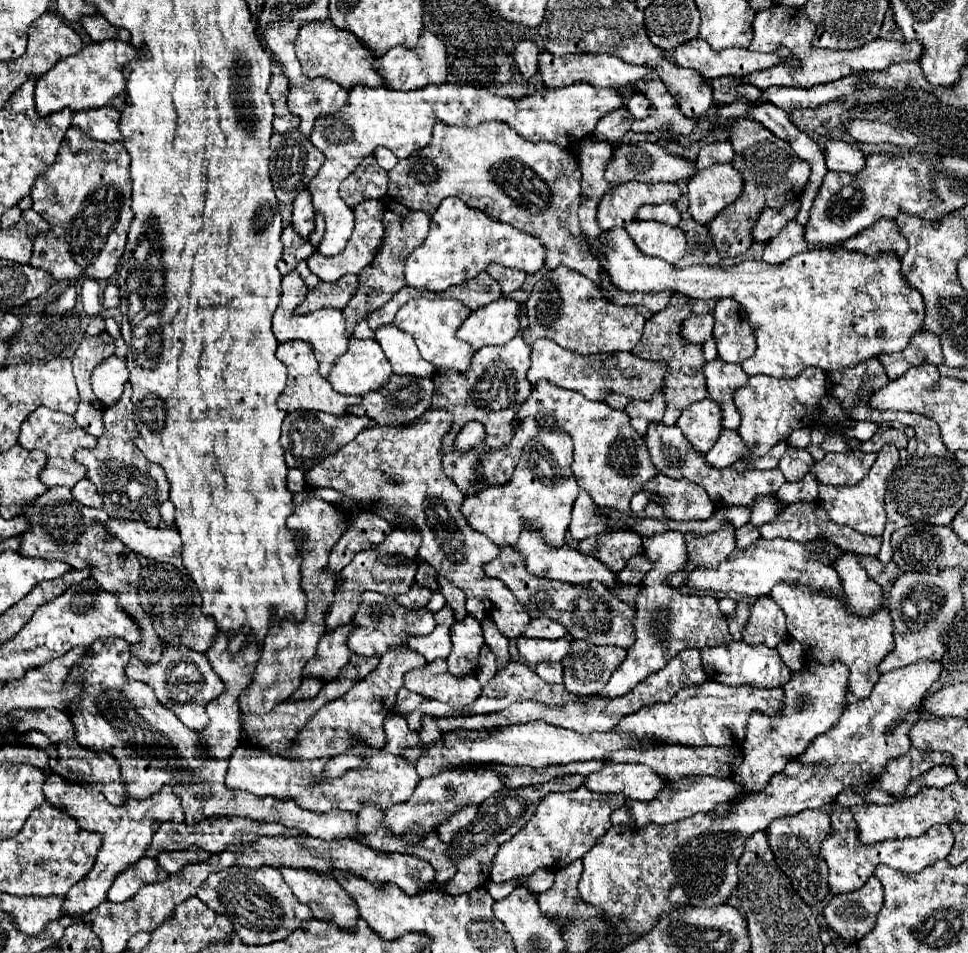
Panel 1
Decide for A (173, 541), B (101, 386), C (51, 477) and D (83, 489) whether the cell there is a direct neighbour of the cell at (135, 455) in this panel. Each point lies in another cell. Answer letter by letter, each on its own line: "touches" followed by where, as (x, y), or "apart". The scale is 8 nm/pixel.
A: touches (136, 520)
B: touches (119, 398)
C: touches (82, 463)
D: touches (96, 490)

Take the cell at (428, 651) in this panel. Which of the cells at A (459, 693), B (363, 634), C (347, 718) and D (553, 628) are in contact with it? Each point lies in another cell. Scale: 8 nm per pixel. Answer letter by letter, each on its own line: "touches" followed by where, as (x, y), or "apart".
A: touches (435, 660)
B: touches (425, 634)
C: touches (416, 652)
D: apart

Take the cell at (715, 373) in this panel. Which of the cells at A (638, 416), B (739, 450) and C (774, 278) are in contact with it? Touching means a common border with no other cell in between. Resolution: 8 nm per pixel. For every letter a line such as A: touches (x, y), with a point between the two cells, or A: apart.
A: apart
B: touches (729, 428)
C: touches (744, 369)

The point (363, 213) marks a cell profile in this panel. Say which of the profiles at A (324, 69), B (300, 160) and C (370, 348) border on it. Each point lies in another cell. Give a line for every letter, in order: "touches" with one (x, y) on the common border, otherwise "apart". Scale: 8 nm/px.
A: apart
B: apart
C: apart

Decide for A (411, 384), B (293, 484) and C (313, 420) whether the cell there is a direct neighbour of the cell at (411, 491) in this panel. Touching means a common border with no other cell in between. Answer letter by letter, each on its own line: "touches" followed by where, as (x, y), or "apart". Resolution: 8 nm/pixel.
A: touches (390, 424)
B: touches (304, 479)
C: touches (338, 449)

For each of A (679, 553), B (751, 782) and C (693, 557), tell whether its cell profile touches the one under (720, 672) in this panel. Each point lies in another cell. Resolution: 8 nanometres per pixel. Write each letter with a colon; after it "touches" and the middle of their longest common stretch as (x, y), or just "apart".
A: touches (716, 646)
B: touches (788, 679)
C: apart

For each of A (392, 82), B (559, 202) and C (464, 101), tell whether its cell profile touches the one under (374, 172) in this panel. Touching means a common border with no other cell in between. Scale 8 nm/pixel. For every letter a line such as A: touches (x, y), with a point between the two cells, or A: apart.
A: apart
B: touches (387, 185)
C: touches (346, 177)

